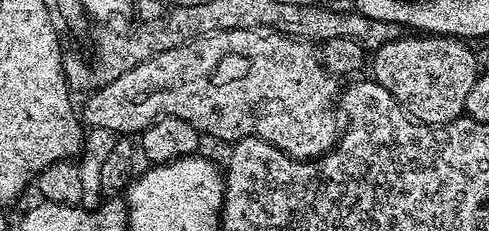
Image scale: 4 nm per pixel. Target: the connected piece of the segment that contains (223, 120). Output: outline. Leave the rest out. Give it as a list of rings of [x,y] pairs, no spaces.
[[[236,29],[235,31],[223,31],[222,33],[210,33],[207,37],[198,37],[196,41],[178,45],[176,49],[168,49],[165,53],[155,53],[146,61],[138,61],[129,66],[125,72],[119,74],[110,85],[105,85],[101,89],[92,90],[85,101],[85,106],[80,106],[79,117],[90,130],[105,129],[114,135],[134,135],[140,134],[148,125],[154,125],[160,117],[178,117],[191,127],[195,127],[198,133],[206,138],[218,137],[221,141],[236,143],[242,141],[244,137],[258,137],[267,143],[271,143],[276,149],[281,149],[288,157],[295,157],[299,161],[311,161],[325,156],[333,150],[333,146],[339,140],[339,125],[337,129],[338,110],[335,106],[339,101],[338,82],[332,73],[326,71],[321,63],[321,58],[315,52],[314,46],[306,40],[297,40],[287,34],[276,33],[270,29]]]

